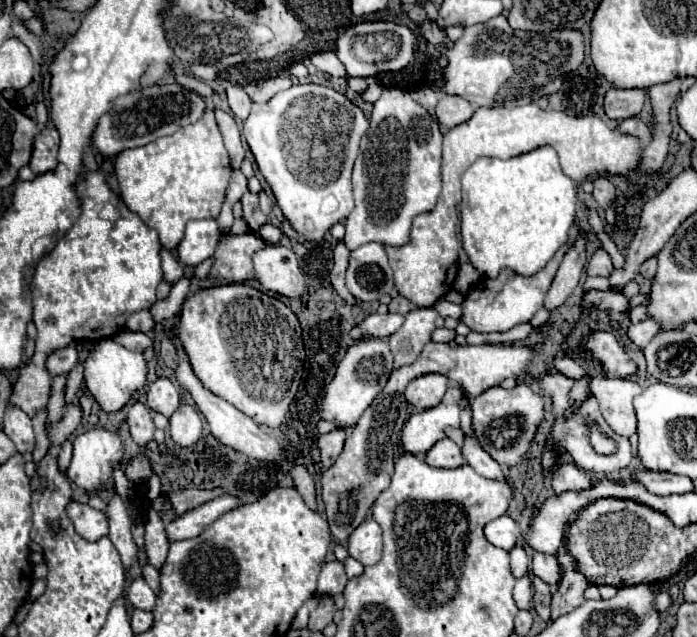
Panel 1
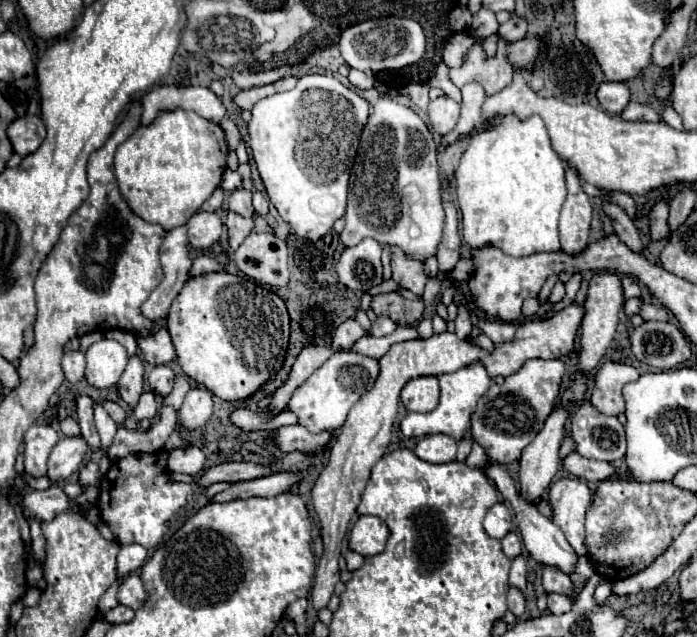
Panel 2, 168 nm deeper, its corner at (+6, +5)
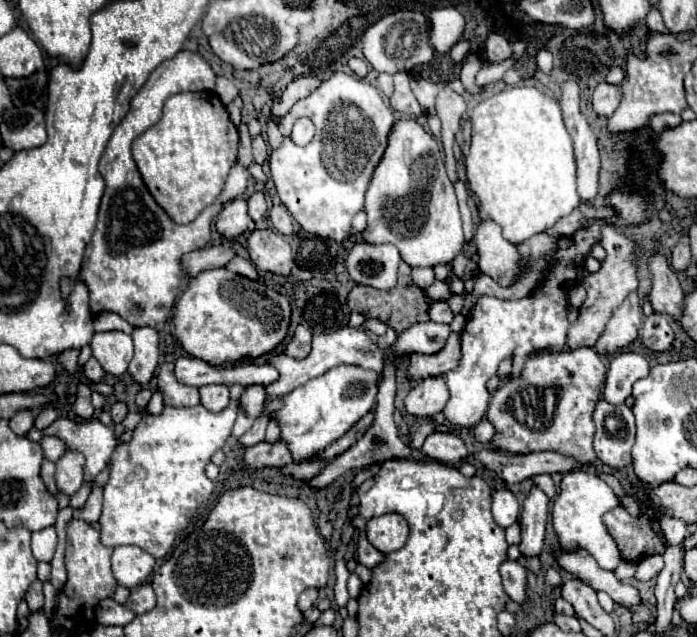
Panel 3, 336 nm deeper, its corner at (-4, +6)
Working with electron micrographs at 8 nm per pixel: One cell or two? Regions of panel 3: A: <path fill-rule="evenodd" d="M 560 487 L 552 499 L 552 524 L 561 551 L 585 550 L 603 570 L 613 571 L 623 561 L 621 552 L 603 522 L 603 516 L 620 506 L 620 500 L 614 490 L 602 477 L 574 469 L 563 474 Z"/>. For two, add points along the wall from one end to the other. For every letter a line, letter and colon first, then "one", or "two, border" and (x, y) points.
A: one

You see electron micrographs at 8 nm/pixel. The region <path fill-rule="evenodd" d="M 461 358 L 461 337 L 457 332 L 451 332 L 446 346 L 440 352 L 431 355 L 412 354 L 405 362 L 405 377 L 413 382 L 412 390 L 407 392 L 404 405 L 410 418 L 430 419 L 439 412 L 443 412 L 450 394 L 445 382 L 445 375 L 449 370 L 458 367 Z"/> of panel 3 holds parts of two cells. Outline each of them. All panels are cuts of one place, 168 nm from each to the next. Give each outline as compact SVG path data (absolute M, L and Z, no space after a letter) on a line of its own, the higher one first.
M451 332L446 346L440 352L431 355L412 354L405 362L405 377L411 382L428 377L446 375L449 370L458 367L461 358L461 337Z
M445 375L415 381L411 389L404 400L410 418L433 418L439 412L443 412L450 399Z

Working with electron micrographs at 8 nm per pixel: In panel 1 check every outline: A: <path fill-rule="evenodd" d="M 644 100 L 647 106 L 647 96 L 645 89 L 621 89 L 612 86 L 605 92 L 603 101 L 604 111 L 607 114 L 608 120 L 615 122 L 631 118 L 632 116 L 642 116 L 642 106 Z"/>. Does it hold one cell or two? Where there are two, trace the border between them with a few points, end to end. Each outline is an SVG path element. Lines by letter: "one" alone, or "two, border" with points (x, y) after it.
A: one

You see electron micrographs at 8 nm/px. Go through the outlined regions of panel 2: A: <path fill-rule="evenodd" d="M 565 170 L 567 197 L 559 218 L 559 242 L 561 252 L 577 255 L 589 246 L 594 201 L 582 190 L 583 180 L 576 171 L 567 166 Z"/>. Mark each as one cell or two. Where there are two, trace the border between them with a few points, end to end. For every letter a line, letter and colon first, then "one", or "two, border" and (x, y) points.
A: one

